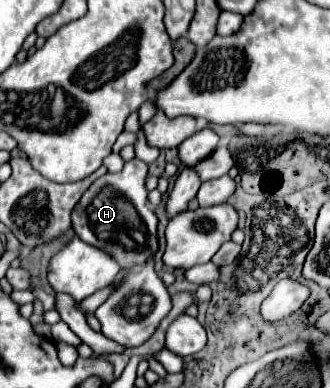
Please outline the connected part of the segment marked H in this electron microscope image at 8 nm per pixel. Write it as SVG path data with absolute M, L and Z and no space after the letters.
M133 158L125 162L121 172L105 174L99 180L95 180L71 214L75 234L83 242L115 258L115 262L121 266L121 272L145 264L159 250L157 216L147 206L147 176L147 164Z

